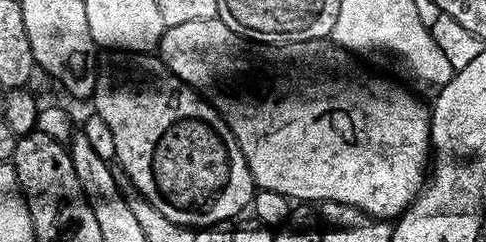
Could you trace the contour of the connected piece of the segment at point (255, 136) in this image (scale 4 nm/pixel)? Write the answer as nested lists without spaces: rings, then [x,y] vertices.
[[[218,17],[211,19],[194,20],[191,23],[182,23],[177,26],[169,26],[164,28],[163,38],[159,44],[157,53],[161,58],[164,65],[170,69],[174,77],[181,78],[186,85],[191,86],[192,89],[198,91],[206,100],[210,101],[219,113],[225,118],[227,124],[231,127],[231,133],[235,137],[235,141],[241,147],[241,151],[245,155],[245,163],[249,167],[249,171],[253,175],[256,186],[259,189],[268,189],[269,191],[280,192],[281,195],[290,198],[292,202],[295,203],[311,203],[307,201],[319,201],[318,203],[326,203],[332,201],[338,205],[348,205],[354,209],[359,209],[363,213],[367,213],[370,217],[378,217],[380,219],[398,219],[403,216],[405,210],[412,205],[415,201],[416,195],[423,190],[425,184],[425,178],[429,173],[429,146],[431,143],[431,110],[426,104],[422,105],[413,94],[407,89],[402,89],[399,85],[394,85],[391,81],[366,81],[361,74],[355,73],[351,74],[351,61],[352,58],[348,56],[344,50],[340,49],[338,45],[334,43],[328,43],[326,40],[322,41],[294,41],[292,45],[280,45],[278,47],[267,47],[262,51],[255,51],[259,53],[239,53],[235,54],[235,49],[241,47],[244,48],[245,42],[242,37],[236,37],[233,31],[229,31],[229,27],[225,27],[225,23],[221,23]]]

